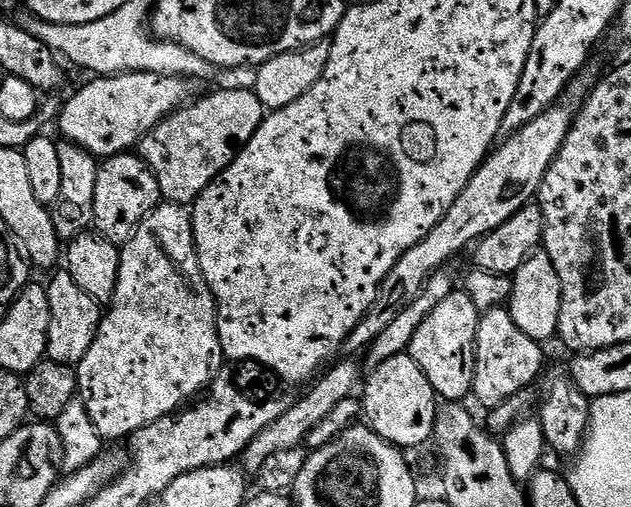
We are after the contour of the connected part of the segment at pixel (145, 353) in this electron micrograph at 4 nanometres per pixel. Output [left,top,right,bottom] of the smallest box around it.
[75,202,226,441]

